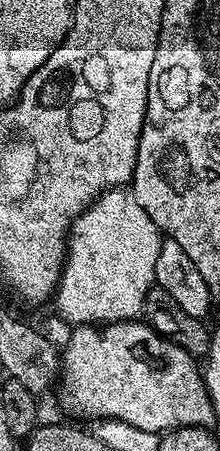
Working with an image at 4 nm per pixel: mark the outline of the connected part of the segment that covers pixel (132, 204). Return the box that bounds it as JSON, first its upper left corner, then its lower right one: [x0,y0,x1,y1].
[53,188,164,323]

